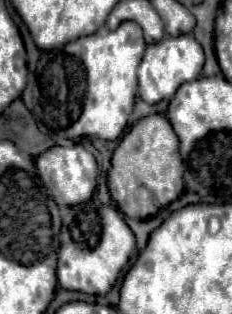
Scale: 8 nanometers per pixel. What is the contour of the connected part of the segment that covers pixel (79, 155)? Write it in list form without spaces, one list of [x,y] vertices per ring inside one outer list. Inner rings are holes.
[[[53,146],[37,156],[37,175],[48,194],[59,206],[75,206],[87,202],[95,190],[97,180],[97,162],[91,152],[83,146]]]

